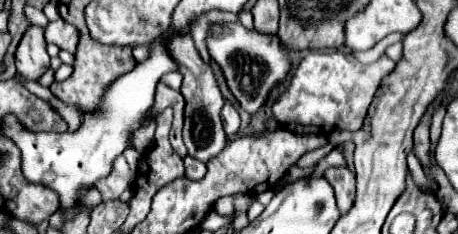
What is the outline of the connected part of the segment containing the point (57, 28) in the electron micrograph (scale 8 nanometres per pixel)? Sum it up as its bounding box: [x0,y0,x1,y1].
[46,19,78,53]

